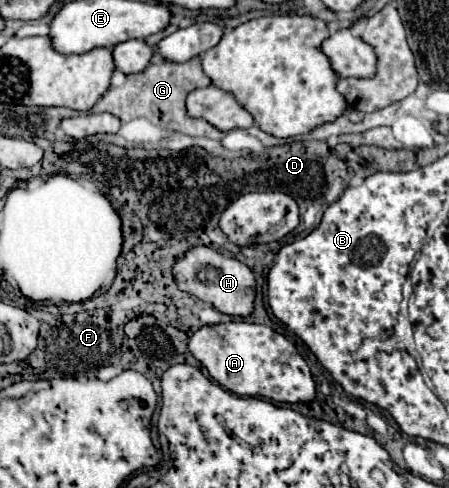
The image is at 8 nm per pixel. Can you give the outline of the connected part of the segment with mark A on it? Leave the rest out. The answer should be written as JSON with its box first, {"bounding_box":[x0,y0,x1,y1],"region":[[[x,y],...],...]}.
{"bounding_box":[189,322,317,404],"region":[[[225,322],[215,326],[203,326],[189,338],[189,350],[209,370],[211,378],[233,394],[269,398],[269,380],[271,380],[273,402],[309,404],[315,400],[317,384],[311,376],[307,362],[301,358],[293,342],[289,342],[283,334],[273,332],[269,326],[247,324],[247,322],[243,324]]]}

